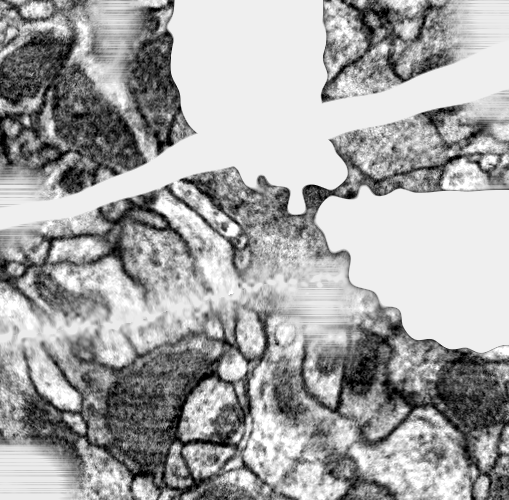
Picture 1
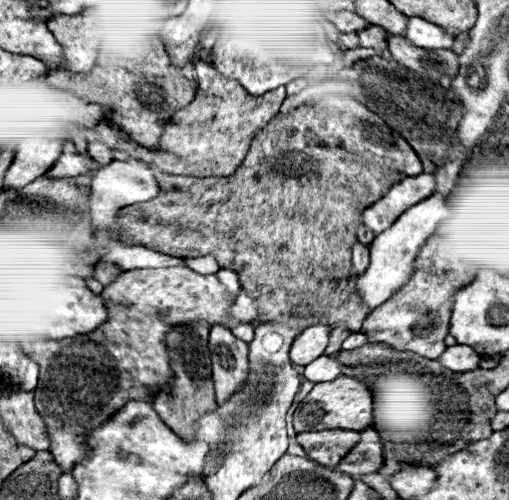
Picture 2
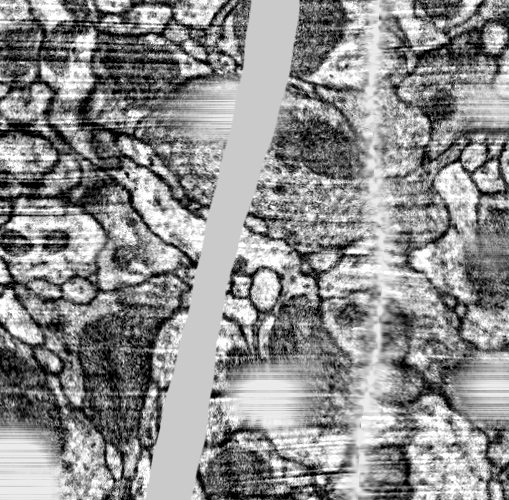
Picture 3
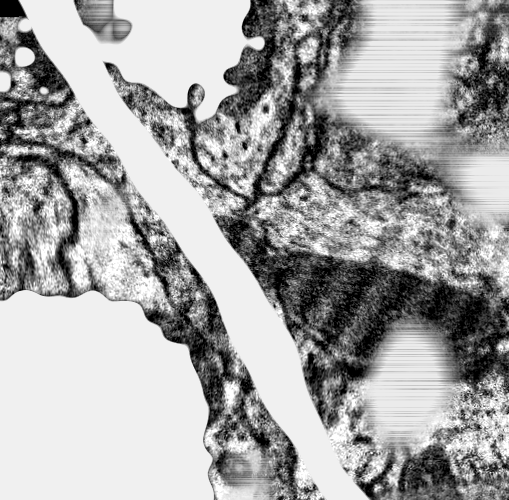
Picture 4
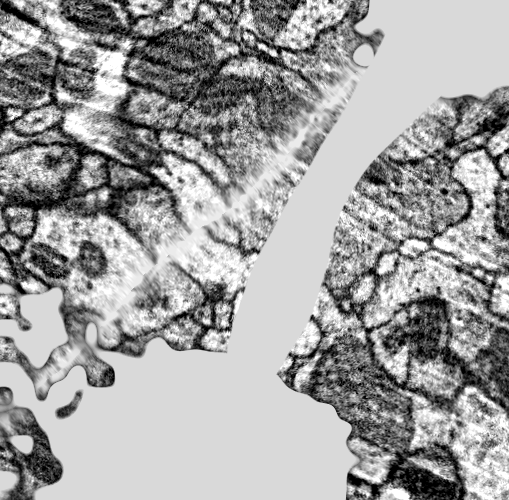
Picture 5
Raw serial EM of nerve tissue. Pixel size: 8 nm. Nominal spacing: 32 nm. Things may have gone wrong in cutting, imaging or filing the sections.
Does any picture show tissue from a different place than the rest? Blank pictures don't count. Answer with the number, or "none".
4

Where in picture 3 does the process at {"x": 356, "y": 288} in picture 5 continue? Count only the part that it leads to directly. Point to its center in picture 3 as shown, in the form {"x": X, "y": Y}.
{"x": 324, "y": 261}

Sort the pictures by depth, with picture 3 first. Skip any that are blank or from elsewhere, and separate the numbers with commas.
3, 5, 2, 1

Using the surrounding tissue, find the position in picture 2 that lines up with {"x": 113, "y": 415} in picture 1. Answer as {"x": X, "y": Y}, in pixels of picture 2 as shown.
{"x": 462, "y": 411}

